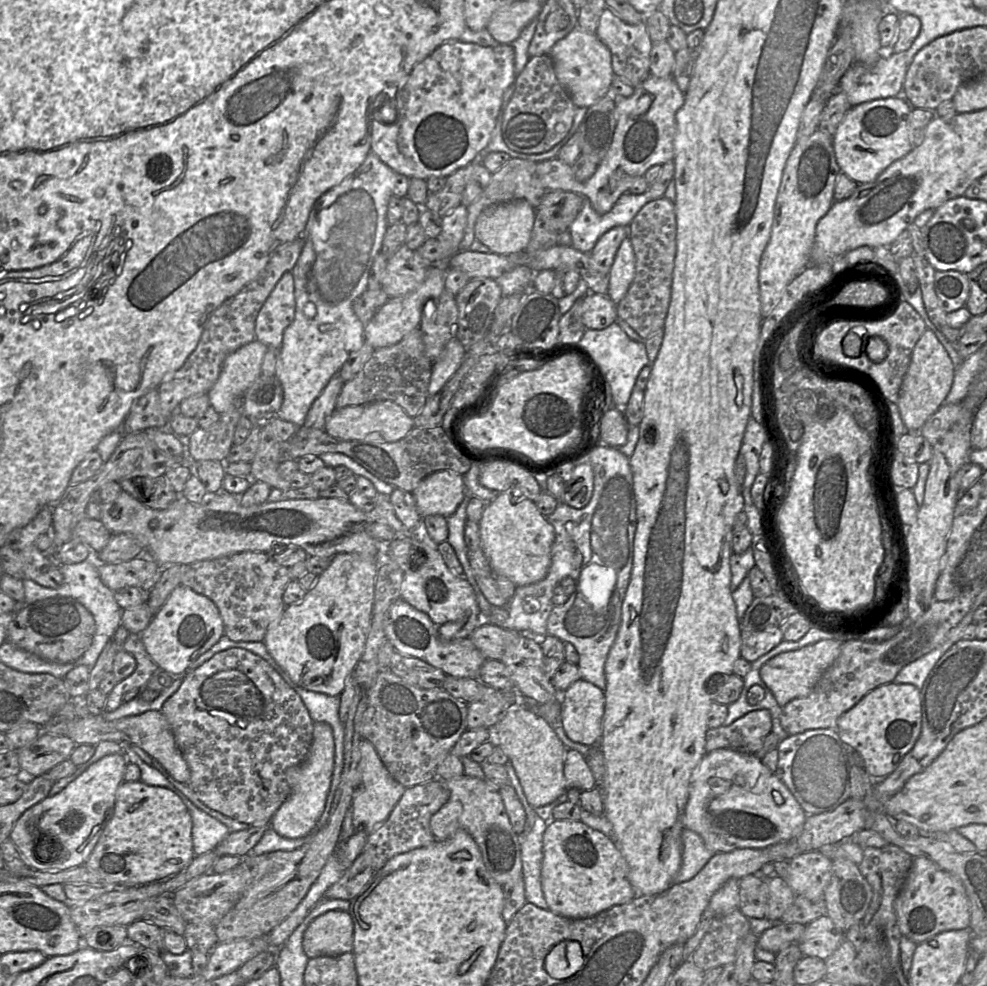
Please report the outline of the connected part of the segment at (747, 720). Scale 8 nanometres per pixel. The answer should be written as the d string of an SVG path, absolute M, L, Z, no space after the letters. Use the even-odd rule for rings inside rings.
M767 709L752 711L728 726L708 729L706 752L731 749L744 754L756 754L771 732L771 712Z

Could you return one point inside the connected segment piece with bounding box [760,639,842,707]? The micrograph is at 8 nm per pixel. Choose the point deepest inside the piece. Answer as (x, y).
(793, 674)

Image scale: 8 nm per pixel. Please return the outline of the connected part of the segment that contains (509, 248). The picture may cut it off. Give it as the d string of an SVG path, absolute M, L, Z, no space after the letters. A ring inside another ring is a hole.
M526 200L491 205L476 220L475 238L492 253L506 255L525 251L535 214L535 208Z

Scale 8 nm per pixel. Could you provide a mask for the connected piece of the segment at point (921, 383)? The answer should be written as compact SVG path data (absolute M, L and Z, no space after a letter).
M926 329L916 343L908 370L903 378L897 406L909 432L918 432L927 419L944 403L954 379L954 365L935 333Z

